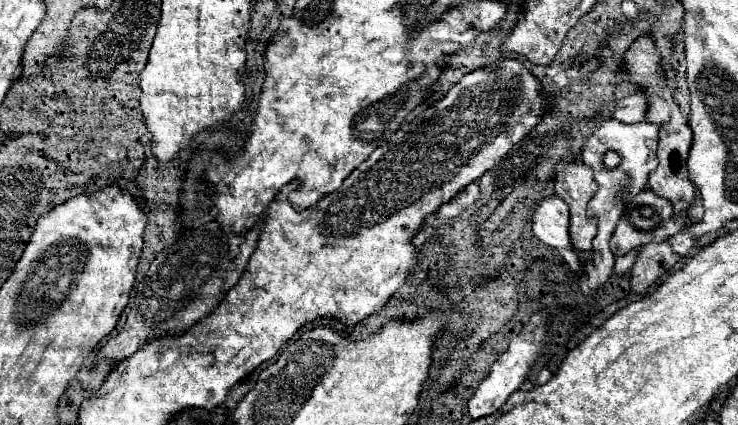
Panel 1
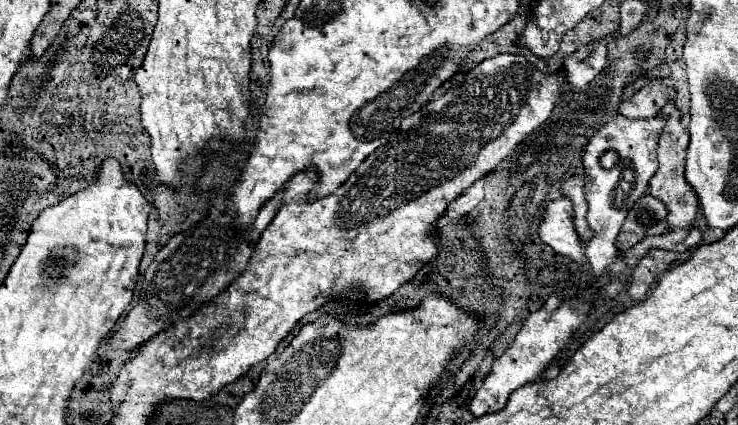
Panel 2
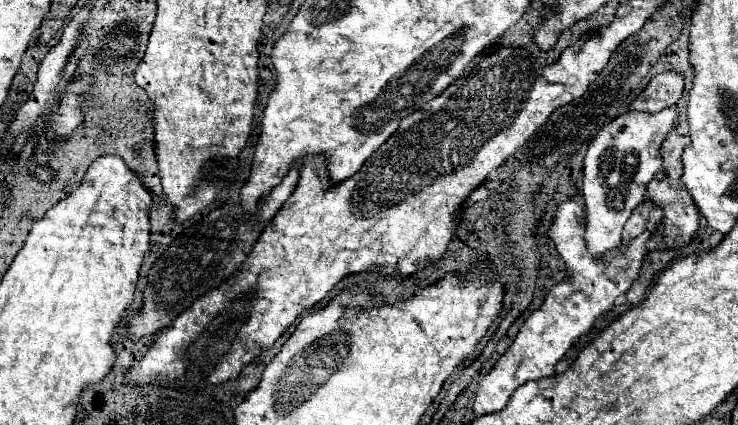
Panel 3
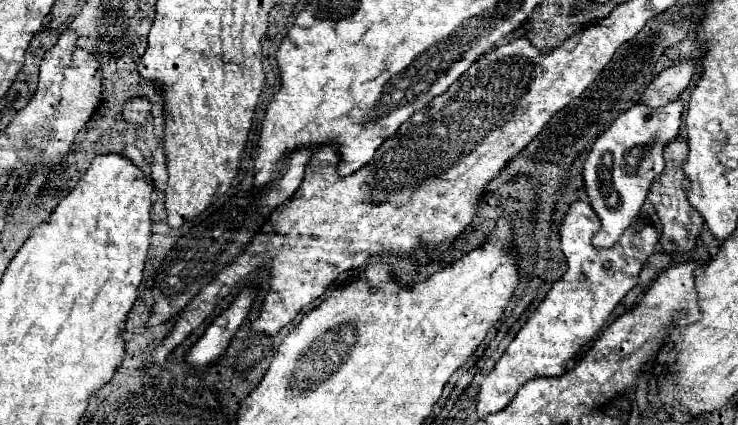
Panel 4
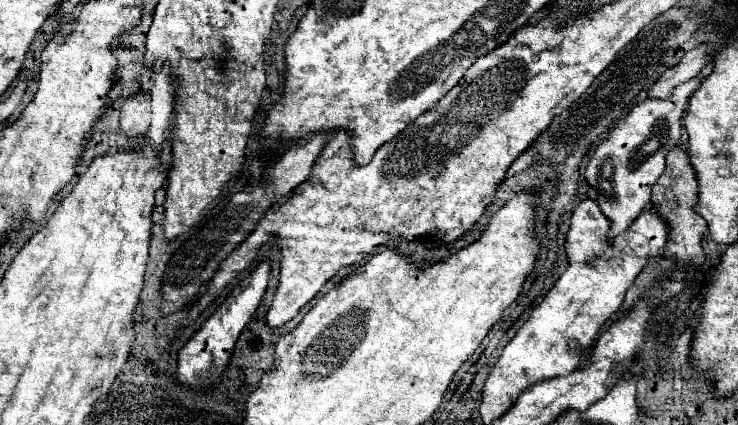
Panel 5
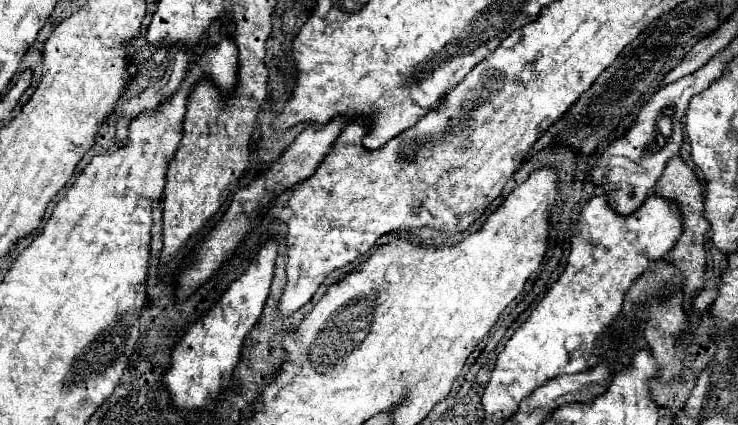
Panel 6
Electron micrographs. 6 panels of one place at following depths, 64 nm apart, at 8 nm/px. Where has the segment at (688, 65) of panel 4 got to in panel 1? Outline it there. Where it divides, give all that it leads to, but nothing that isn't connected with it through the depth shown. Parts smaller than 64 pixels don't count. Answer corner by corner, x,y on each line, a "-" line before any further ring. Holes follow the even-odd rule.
642,90
634,92
628,98
622,98
614,110
614,118
626,124
646,120
646,114
648,114
648,94
644,94

